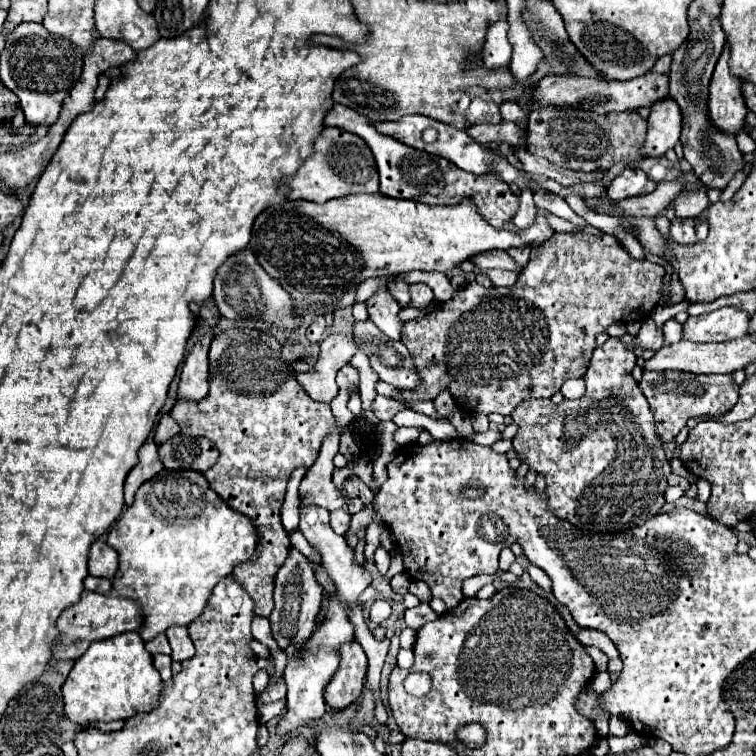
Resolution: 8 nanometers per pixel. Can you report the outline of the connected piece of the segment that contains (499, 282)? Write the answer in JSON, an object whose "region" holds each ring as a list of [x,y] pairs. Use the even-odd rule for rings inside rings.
{"region":[[[489,270],[485,272],[493,286],[513,286],[517,282],[517,272],[511,270]]]}

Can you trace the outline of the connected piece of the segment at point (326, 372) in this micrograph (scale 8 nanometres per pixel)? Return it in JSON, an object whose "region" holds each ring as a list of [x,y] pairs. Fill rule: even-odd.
{"region":[[[331,334],[321,342],[321,352],[315,362],[313,372],[297,374],[297,382],[315,402],[329,404],[337,396],[335,376],[341,366],[345,366],[351,356],[357,352],[357,344],[353,336]]]}

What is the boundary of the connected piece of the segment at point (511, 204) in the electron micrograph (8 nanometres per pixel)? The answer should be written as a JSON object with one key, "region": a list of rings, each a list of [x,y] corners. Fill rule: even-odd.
{"region":[[[335,104],[325,118],[325,126],[337,126],[341,130],[359,134],[369,144],[381,178],[381,194],[387,194],[391,198],[417,200],[433,206],[453,206],[461,202],[461,198],[473,198],[473,204],[477,206],[479,214],[493,228],[503,228],[507,222],[513,220],[513,216],[519,210],[519,196],[513,194],[511,188],[505,186],[505,182],[501,182],[501,178],[493,178],[493,174],[489,174],[489,178],[477,178],[475,174],[457,170],[457,166],[453,166],[453,162],[445,158],[413,150],[391,136],[383,136],[373,128],[373,124],[367,122],[365,116],[357,114],[347,106]]]}

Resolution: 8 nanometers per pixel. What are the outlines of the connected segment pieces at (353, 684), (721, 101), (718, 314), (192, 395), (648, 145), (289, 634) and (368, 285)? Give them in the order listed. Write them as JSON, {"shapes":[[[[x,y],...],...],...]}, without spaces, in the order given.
{"shapes":[[[[357,642],[341,646],[341,666],[325,688],[325,704],[329,710],[339,712],[355,704],[361,696],[367,676],[367,656]]],[[[725,46],[709,84],[709,120],[717,126],[717,130],[735,136],[745,126],[747,106],[741,96],[743,80],[729,72],[727,62],[729,50]]],[[[725,306],[703,316],[689,316],[683,324],[683,338],[689,342],[727,342],[745,336],[747,330],[749,316]]],[[[207,332],[195,344],[193,352],[187,356],[187,362],[181,370],[181,380],[177,388],[177,400],[203,400],[209,390],[209,344],[213,336]]],[[[665,98],[665,102],[657,102],[657,106],[651,106],[649,114],[649,130],[647,130],[647,142],[641,148],[643,156],[663,156],[669,148],[675,146],[681,132],[681,110],[677,110],[677,104],[671,98]]],[[[291,548],[285,564],[279,568],[275,576],[275,608],[269,616],[273,638],[281,650],[295,642],[307,642],[309,634],[315,630],[315,616],[319,612],[323,598],[323,588],[315,580],[315,572],[311,570],[311,562],[295,548]]],[[[373,278],[373,280],[365,280],[361,286],[357,286],[355,290],[355,302],[365,302],[365,298],[373,296],[375,290],[379,290],[379,284],[387,286],[389,278]]]]}

